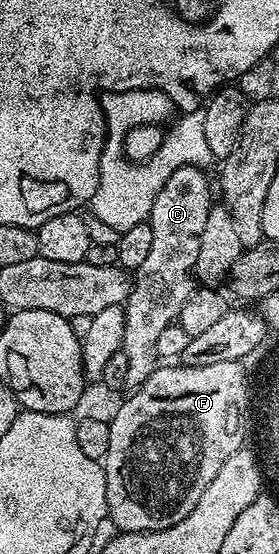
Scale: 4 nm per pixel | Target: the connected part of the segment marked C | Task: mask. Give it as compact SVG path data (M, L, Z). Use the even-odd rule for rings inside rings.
M186 165L173 171L173 175L169 175L165 187L161 187L161 191L157 191L157 195L153 199L149 218L149 223L153 227L153 244L151 244L145 263L141 263L141 267L134 270L131 293L127 296L124 308L125 335L121 352L129 359L129 372L125 374L128 390L138 389L145 383L145 379L149 379L149 375L153 375L153 371L159 368L161 358L157 355L157 339L160 337L161 331L165 331L165 327L178 322L182 305L197 288L194 271L199 240L201 231L205 231L205 219L213 204L213 198L211 198L213 185L212 182L211 185L207 182L207 177L203 173L206 172L198 165Z

